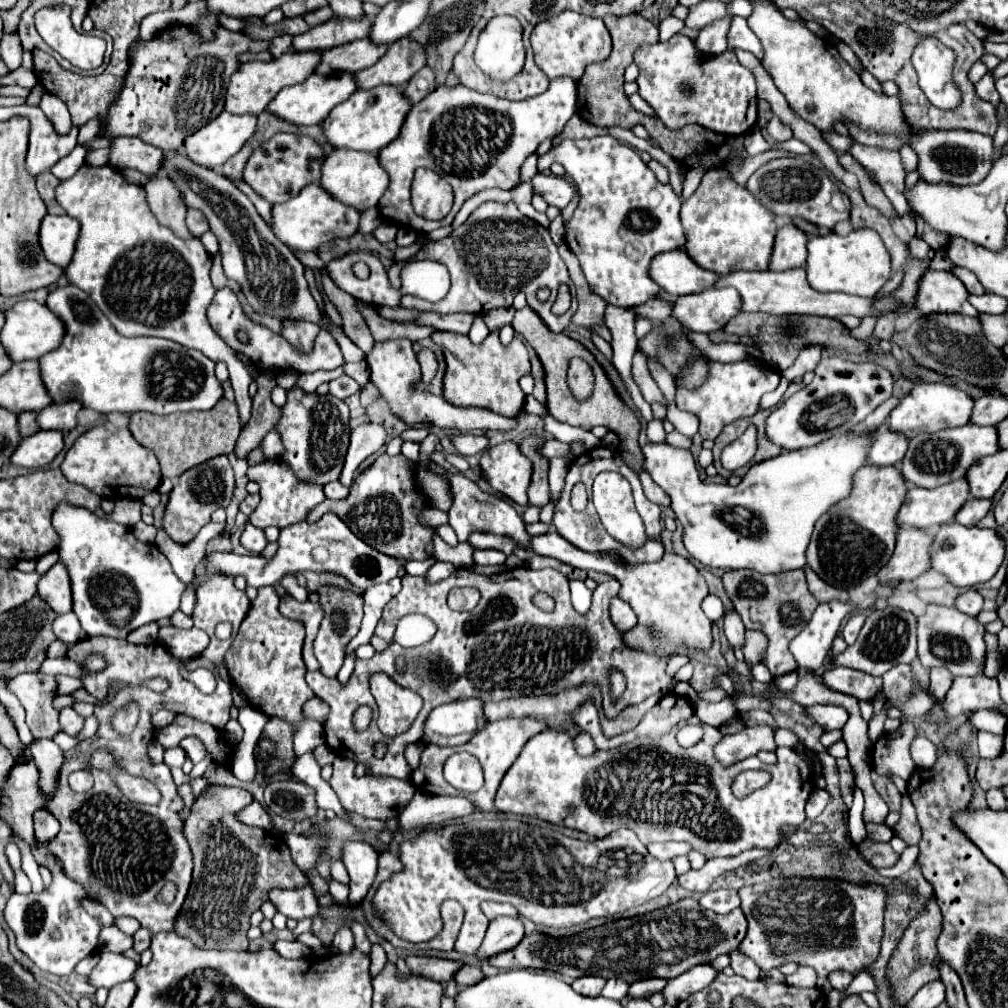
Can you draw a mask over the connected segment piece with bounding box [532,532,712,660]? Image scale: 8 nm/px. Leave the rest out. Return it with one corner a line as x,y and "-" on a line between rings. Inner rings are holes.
548,532
544,536
532,538
534,554
556,558
568,566
582,568
582,570
596,570
612,574
620,584
620,600
628,602
630,608
638,616
638,624
624,634
624,644
632,650
642,650
652,656
660,656
660,660
670,660
678,654
680,648
688,650
710,650
712,646
712,620
700,608
700,602
708,596
708,586
700,576
698,568
684,556
674,552
666,552
662,560
638,564
638,566
624,566
616,556
600,556
590,552
580,552
572,548
560,534

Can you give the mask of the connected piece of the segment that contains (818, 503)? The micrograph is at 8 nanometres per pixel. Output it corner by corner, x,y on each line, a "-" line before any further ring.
844,434
826,440
826,444
784,452
754,464
736,488
702,482
690,450
646,444
642,452
644,468
672,498
670,506
684,526
684,546
694,560
708,568
750,568
772,574
806,566
804,552
814,524
830,506
850,494
854,472
866,464
868,442
870,436

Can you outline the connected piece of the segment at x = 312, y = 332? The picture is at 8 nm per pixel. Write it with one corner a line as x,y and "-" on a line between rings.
282,320
284,330
282,336
298,350
298,352
312,352
312,344
316,334
322,330
318,324
312,322
292,322
292,320

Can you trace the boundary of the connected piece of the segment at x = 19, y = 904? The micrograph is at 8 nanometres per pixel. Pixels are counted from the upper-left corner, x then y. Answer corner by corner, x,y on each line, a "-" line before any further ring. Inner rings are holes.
36,850
34,858
38,864
44,862
44,866
50,868
52,884
48,892
26,894
26,896
12,894
4,910
4,920
16,936
16,946
32,962
36,962
40,970
52,972
52,974
70,974
82,958
90,956
96,950
100,922
80,908
78,900
86,896
84,888
80,888
80,884
60,874
60,864
54,862
52,856
48,856
44,850

